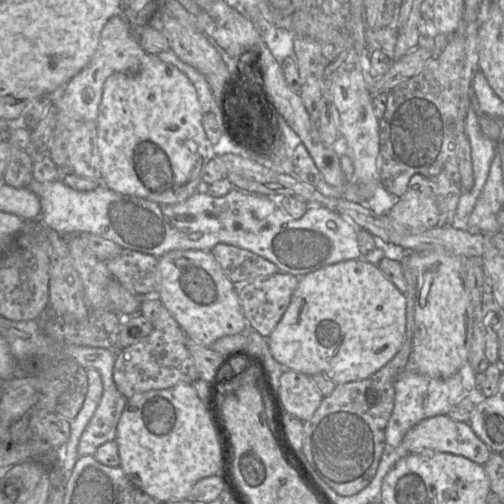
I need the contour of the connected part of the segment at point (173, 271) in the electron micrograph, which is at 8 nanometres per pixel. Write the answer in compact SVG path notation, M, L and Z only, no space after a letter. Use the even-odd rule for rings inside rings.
M172 250L158 259L160 285L157 297L185 335L204 347L221 337L242 333L249 325L238 295L238 286L224 274L210 251Z

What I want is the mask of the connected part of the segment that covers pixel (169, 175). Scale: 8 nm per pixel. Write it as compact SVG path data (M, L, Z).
M144 54L137 72L109 76L96 120L101 183L113 192L158 204L172 205L187 200L198 191L202 169L213 157L213 144L202 127L203 114L196 89L188 77L156 55Z

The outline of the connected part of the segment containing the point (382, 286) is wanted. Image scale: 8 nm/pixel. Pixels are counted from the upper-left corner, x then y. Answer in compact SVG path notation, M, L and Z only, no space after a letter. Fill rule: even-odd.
M364 258L351 259L322 267L314 272L298 278L298 285L292 295L291 302L286 312L271 335L268 337L269 347L274 359L284 367L297 372L302 372L309 376L316 374L322 375L336 384L343 384L363 380L372 376L387 363L389 363L399 352L404 343L406 334L406 297L390 280L383 275L377 265L371 264Z

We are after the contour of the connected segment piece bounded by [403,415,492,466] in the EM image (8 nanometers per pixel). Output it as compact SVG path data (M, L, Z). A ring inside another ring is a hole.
M438 415L420 421L405 434L403 446L408 454L433 456L437 453L449 453L463 456L482 466L488 462L492 454L489 447L474 433L469 423L455 421L447 415Z

